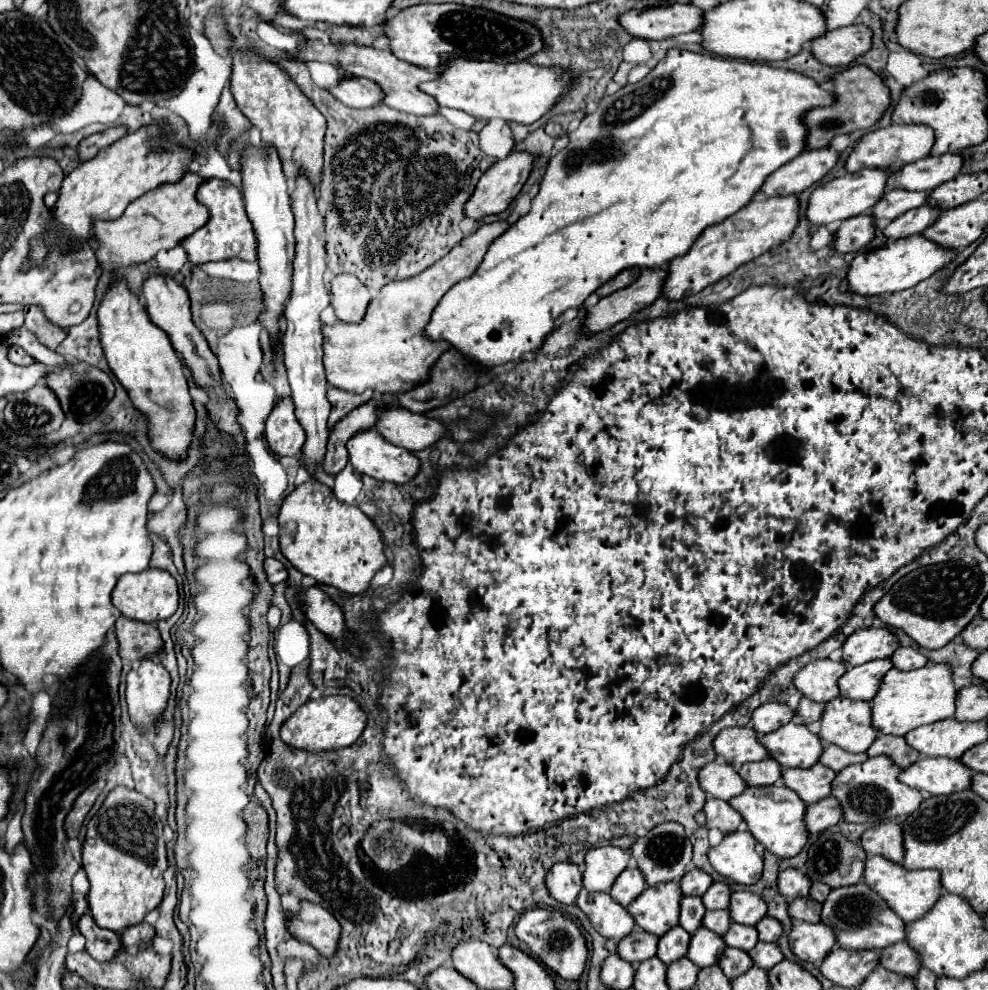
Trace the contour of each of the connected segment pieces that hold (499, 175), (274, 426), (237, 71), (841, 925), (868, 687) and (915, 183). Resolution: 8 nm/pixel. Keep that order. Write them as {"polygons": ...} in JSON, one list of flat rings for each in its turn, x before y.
{"polygons":[[[512,151,506,159,496,161,478,181,472,201,464,207,470,219,480,219,484,215,498,215,512,199,520,193,522,185,526,183,532,167,534,157,528,151]],[[290,397,278,399,266,419,266,441,278,455,300,455,306,441,306,433,294,415,294,403]],[[230,51,230,53,232,53,232,79,230,79,230,85,232,85,232,95,234,95,234,99,236,99,238,107,240,107,240,111,250,119,252,125,256,125,256,127,260,129,260,133,262,133,262,145,274,145,274,147,278,149,278,155,280,155,280,161,282,161,282,167,284,167,284,175,286,175,288,179,296,179,296,175,300,173,300,169,304,169,306,175,308,175,308,179,312,179,312,183,314,183,316,189,318,189,318,185,320,185,320,173,322,173,324,131,326,131,326,119,324,119,324,115,322,115,322,113,314,107,314,103,298,89,298,85,290,79,290,75,288,75,280,65,276,65,276,63,272,63,272,61,266,61,264,57,260,57,260,55,254,53,254,51]],[[864,883,832,889,828,899,822,903,820,921,832,927,838,945,850,951,862,951,862,949,878,951,880,947,888,947,888,943,904,939,904,927,906,927,906,923,896,919,896,915,888,911,888,905,870,887,864,887]],[[876,659,848,669,838,679,840,695,854,701,870,701,872,695,876,695,876,687,880,685,882,675,888,673,890,669,892,669,890,659]],[[944,153,944,155,930,155,916,163,902,167,900,171,892,173,888,181,888,189,902,187,906,191,932,191,934,187,954,179,962,169,964,157,958,153]]]}

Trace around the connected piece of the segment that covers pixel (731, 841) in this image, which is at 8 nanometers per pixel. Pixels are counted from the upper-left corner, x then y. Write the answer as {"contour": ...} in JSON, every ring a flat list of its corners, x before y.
{"contour":[[748,831,728,833,716,847,708,851,714,871,738,885,754,885,762,875,762,855,754,849,756,841]]}

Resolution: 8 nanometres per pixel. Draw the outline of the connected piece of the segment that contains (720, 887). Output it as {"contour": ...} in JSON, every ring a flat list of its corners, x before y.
{"contour":[[712,883,710,889,702,895,702,903,706,909,726,909,730,899,730,889,724,883]]}

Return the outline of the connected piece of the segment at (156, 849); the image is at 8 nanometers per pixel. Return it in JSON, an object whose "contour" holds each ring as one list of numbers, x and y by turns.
{"contour":[[114,787,98,813,88,821,82,847,82,869,90,881,86,899,94,921,116,933,142,923,144,915,162,903,162,873,166,867,166,841,162,821,154,817,154,801,136,789]]}

